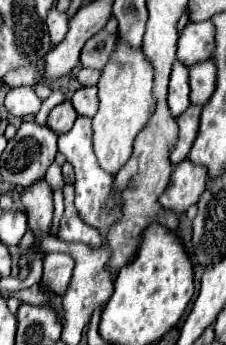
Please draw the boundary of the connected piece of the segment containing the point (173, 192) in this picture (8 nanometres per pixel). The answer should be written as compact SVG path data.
M190 159L174 165L172 177L164 193L160 195L160 205L174 213L184 213L190 205L196 205L200 195L206 189L208 169L202 165L194 165Z

